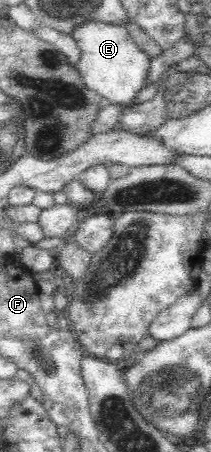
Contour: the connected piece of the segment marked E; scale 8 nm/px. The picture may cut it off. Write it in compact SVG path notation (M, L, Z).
M82 21L70 32L82 51L82 58L76 66L85 85L96 91L106 103L122 102L129 104L142 88L145 74L151 59L134 41L126 26L110 21Z

